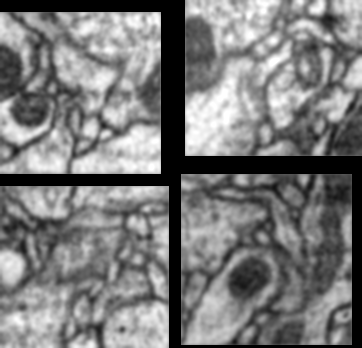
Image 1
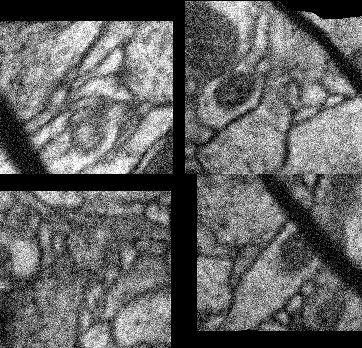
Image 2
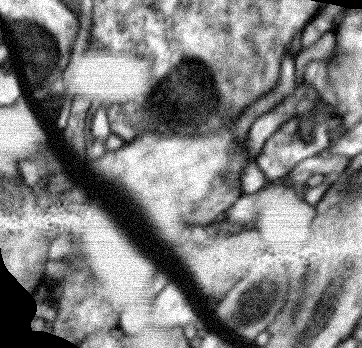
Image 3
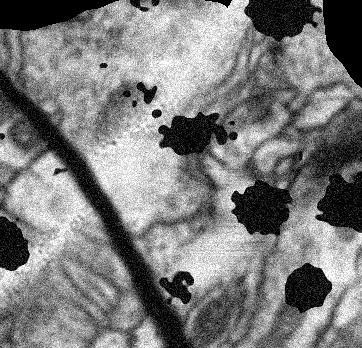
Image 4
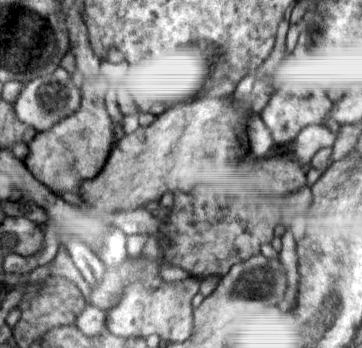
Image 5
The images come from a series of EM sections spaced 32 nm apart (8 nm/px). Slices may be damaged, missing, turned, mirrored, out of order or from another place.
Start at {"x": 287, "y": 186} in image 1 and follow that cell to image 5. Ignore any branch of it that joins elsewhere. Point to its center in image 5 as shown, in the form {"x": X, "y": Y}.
{"x": 301, "y": 202}

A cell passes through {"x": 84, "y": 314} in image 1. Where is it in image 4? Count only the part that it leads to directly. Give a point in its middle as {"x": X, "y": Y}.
{"x": 89, "y": 281}

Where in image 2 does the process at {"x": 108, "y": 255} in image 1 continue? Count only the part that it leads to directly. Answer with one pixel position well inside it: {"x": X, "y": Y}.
{"x": 39, "y": 322}

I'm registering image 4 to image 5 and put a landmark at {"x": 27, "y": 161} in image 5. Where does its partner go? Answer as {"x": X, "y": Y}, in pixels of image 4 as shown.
{"x": 6, "y": 204}

